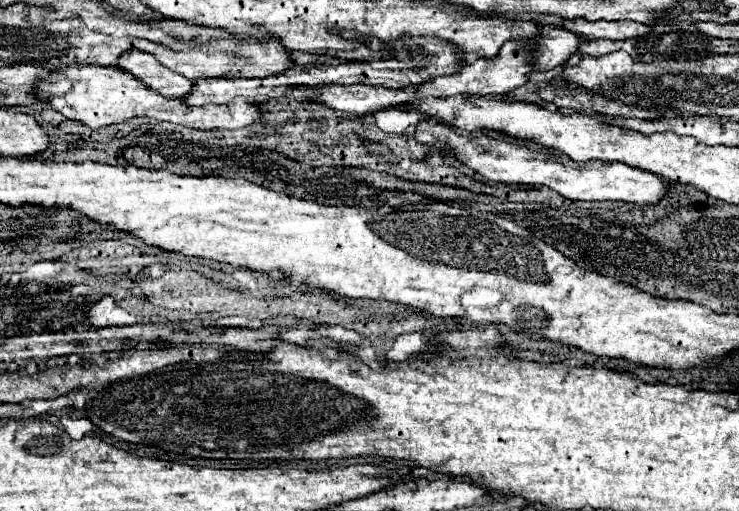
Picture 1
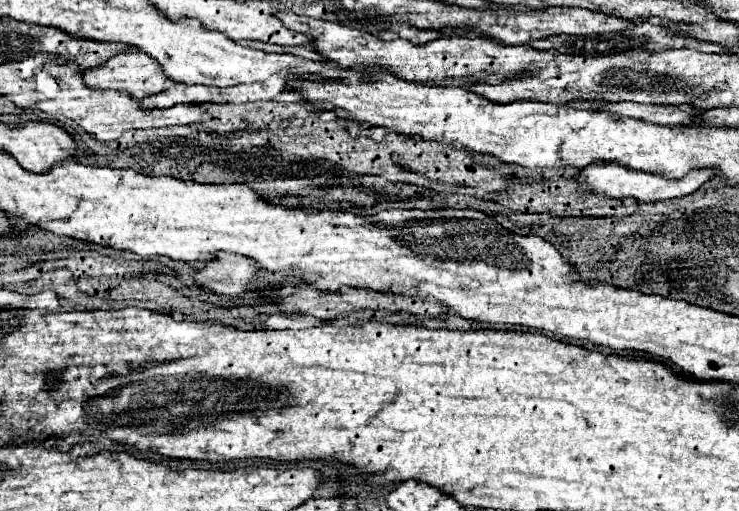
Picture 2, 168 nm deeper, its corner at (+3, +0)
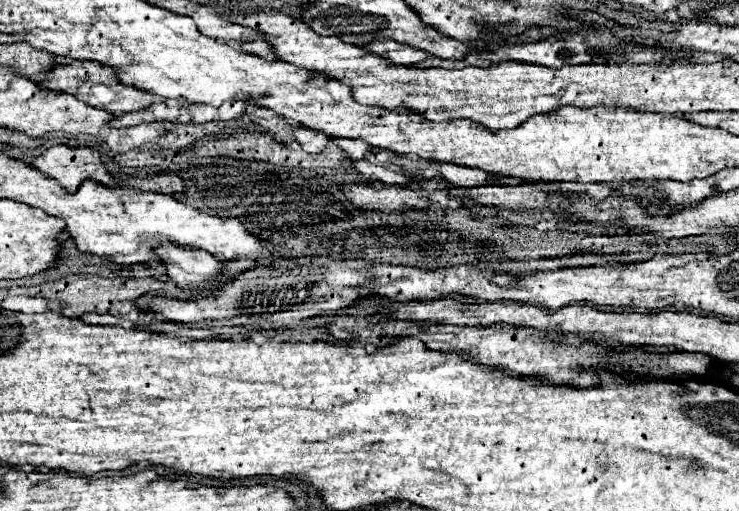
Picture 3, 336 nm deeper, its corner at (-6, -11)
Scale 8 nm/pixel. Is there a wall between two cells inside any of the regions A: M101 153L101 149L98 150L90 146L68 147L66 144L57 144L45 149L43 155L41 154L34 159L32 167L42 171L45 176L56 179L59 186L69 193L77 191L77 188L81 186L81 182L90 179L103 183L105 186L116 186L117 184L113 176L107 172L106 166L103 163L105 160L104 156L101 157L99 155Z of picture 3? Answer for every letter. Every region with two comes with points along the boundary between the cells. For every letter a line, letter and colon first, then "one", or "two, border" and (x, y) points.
A: one

